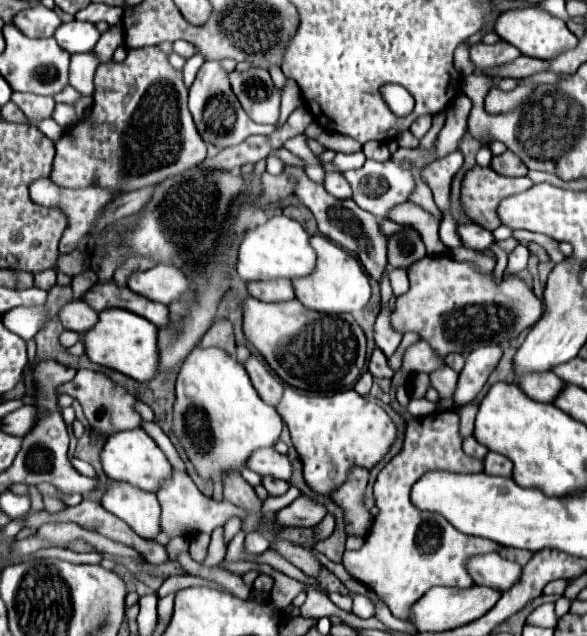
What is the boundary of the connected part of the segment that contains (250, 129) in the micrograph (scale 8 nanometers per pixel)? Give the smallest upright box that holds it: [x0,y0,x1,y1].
[188,61,274,149]

